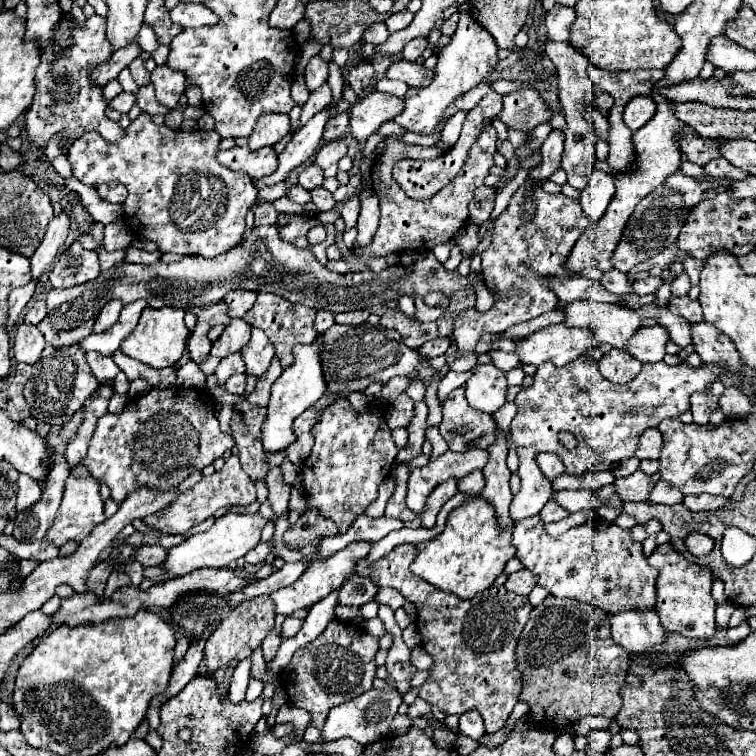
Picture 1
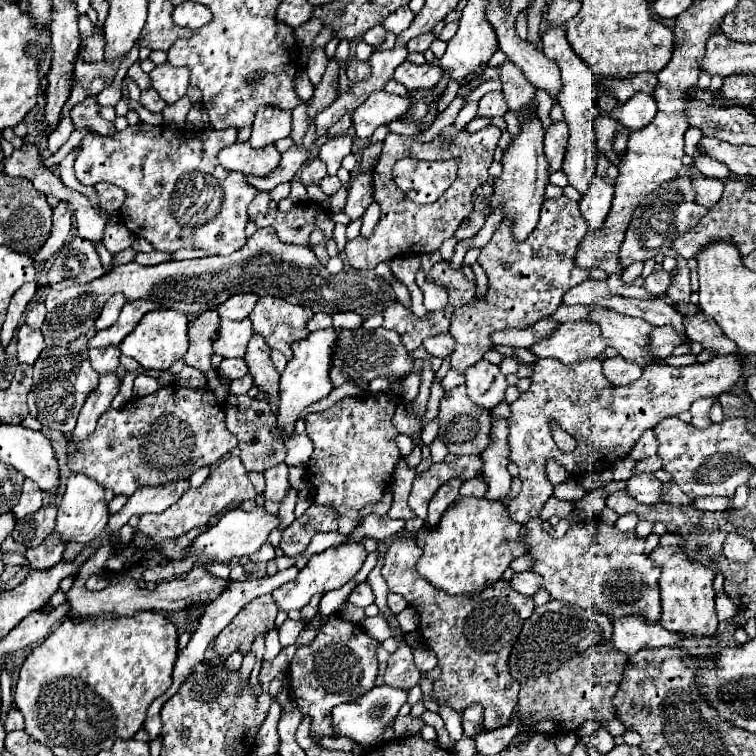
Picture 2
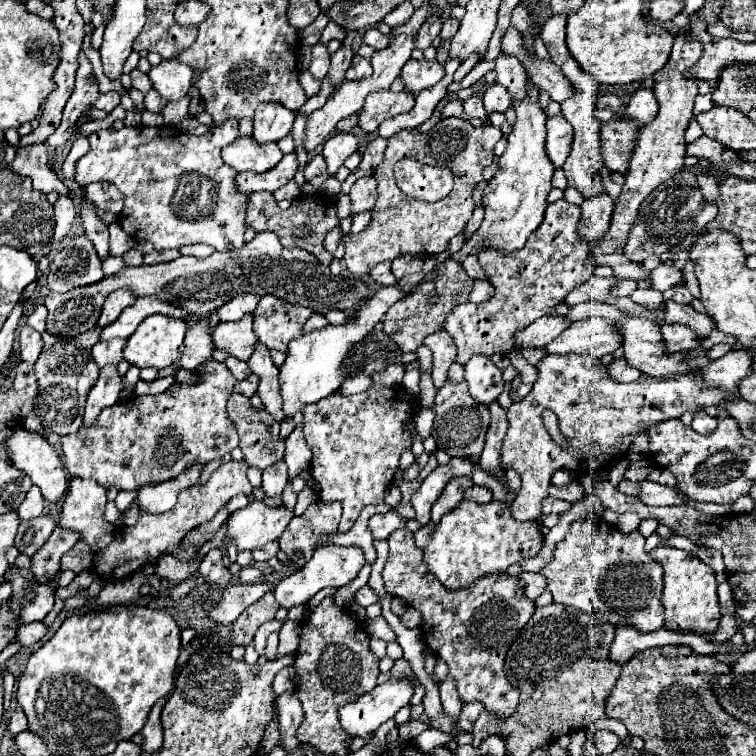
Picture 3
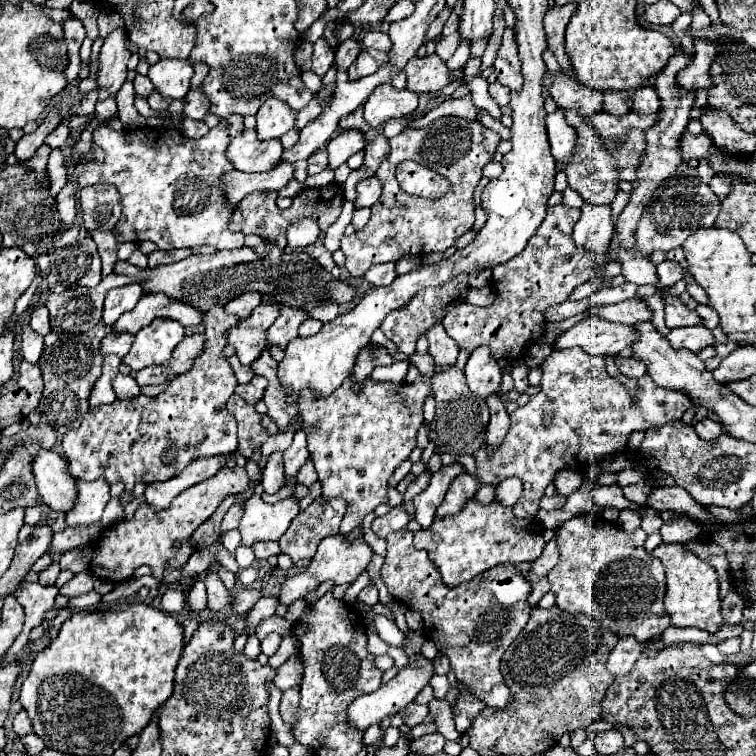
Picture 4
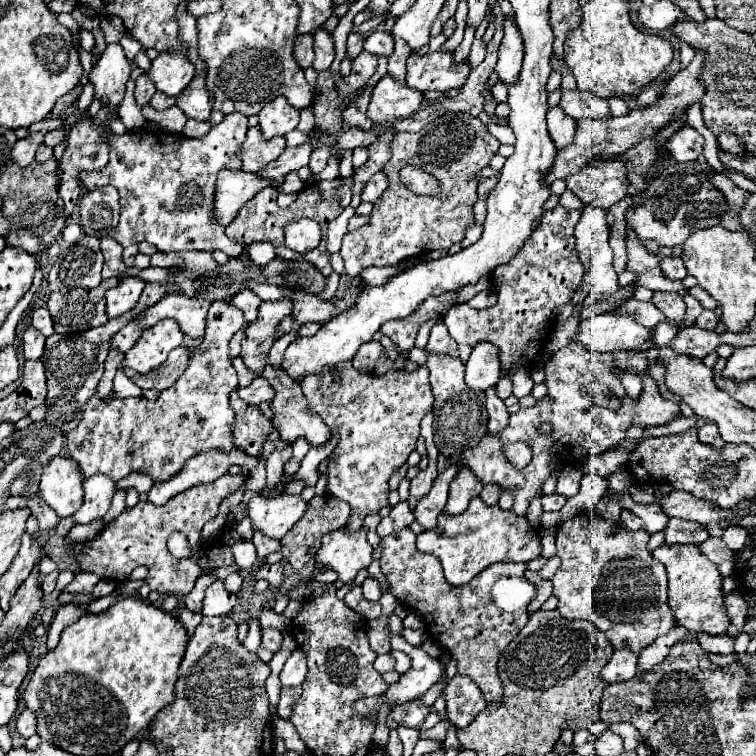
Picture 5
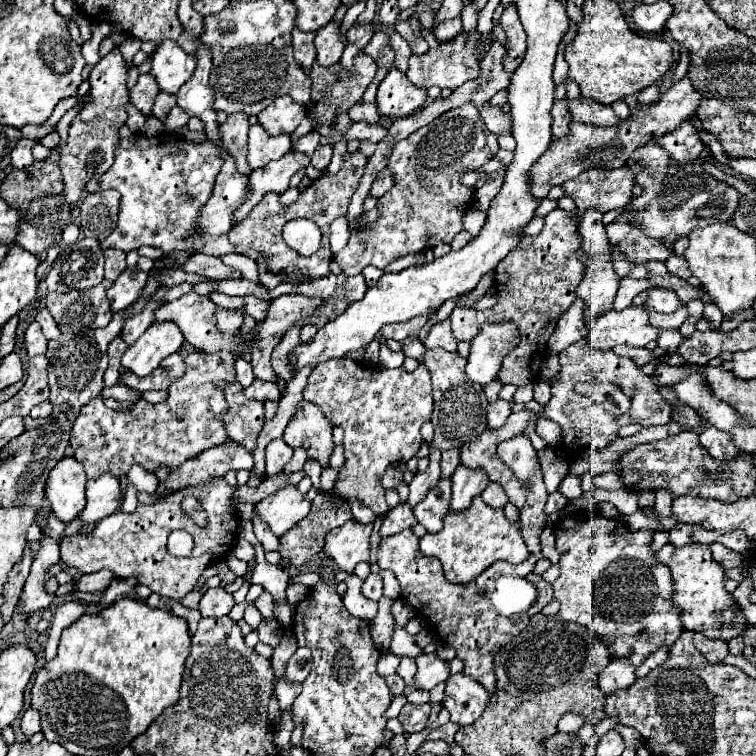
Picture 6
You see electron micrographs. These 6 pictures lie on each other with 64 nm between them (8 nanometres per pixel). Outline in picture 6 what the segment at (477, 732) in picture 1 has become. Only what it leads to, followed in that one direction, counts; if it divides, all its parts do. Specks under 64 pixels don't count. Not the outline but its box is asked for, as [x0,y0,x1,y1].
[444,672,488,726]

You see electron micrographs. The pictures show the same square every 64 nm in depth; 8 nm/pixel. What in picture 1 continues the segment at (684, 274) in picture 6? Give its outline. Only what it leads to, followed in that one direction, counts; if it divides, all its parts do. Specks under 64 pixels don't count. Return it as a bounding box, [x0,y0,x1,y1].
[630,276,662,296]

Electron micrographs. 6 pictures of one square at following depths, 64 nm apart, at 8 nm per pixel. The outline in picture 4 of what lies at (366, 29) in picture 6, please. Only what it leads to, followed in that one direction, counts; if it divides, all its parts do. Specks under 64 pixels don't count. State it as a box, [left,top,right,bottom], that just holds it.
[334,40,360,70]

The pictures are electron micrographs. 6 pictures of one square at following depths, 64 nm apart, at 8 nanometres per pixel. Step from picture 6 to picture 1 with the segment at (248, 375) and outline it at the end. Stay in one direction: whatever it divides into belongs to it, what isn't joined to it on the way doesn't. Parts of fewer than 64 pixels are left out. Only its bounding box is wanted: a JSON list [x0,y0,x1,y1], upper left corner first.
[216,352,246,386]

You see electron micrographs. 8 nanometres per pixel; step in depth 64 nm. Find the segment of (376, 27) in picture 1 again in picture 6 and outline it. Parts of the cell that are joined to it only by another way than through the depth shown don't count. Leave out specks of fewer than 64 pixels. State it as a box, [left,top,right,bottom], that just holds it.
[364,32,394,68]

